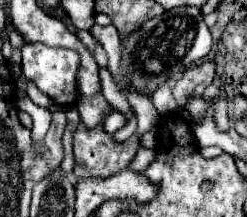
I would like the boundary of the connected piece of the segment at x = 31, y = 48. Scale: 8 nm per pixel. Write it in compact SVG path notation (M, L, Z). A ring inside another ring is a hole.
M25 43L23 45L23 63L21 73L25 79L33 81L45 95L49 95L59 105L71 105L77 101L77 75L79 69L79 55L71 49L53 49L39 43Z

